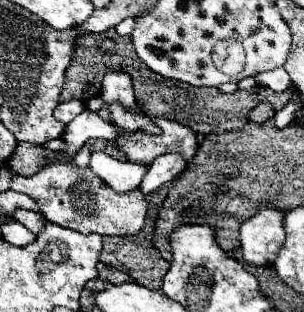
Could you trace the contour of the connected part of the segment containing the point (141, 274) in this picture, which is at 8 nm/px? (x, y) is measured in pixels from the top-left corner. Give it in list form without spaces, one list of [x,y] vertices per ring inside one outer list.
[[[158,189],[154,193],[148,195],[148,217],[146,217],[146,223],[144,223],[144,229],[140,229],[140,233],[136,235],[130,235],[130,237],[104,237],[102,243],[102,253],[100,253],[100,261],[108,267],[114,267],[122,273],[128,273],[136,283],[148,287],[148,289],[160,289],[162,285],[162,279],[166,275],[166,271],[170,269],[170,263],[166,263],[158,249],[152,245],[152,235],[154,233],[154,217],[158,215],[158,209],[162,207],[162,201],[166,197],[166,191],[164,189]]]

